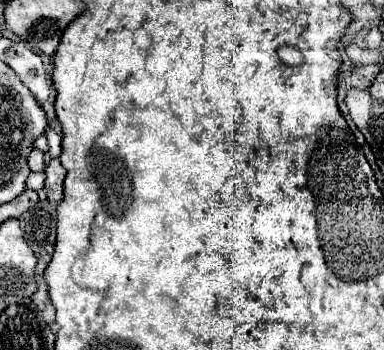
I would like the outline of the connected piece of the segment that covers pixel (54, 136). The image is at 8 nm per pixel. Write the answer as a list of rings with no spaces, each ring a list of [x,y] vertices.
[[[47,128],[45,136],[49,140],[49,156],[51,158],[59,158],[59,154],[61,154],[61,134],[53,132],[51,128]]]

